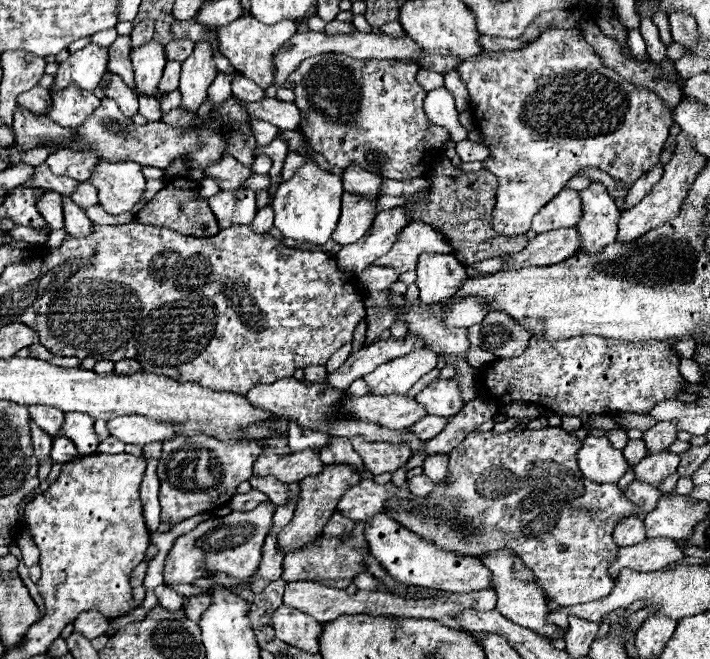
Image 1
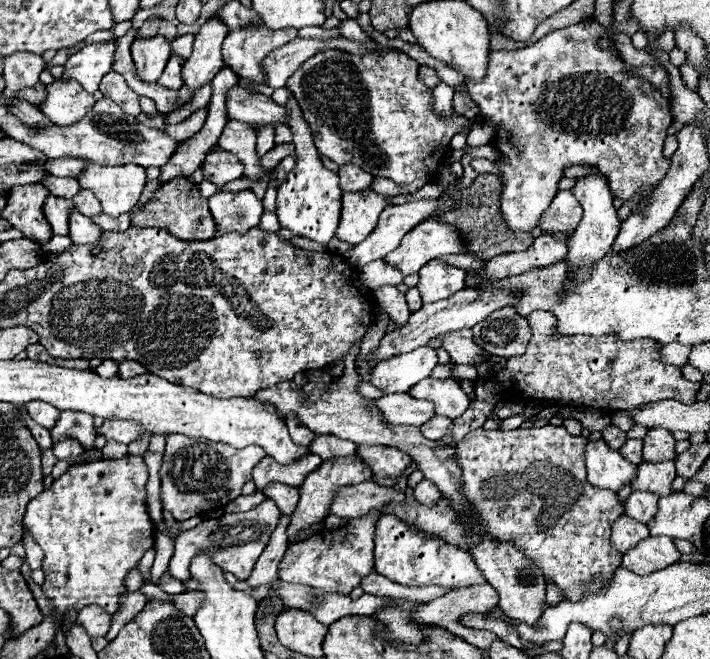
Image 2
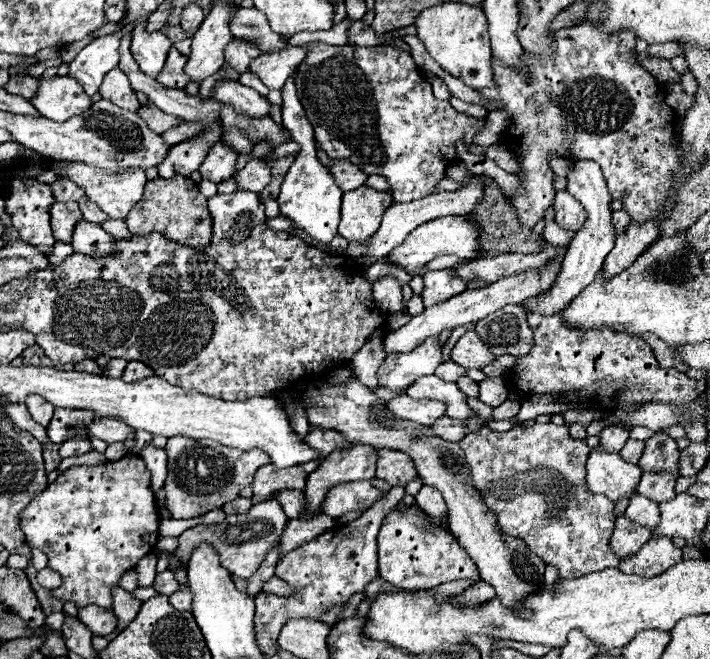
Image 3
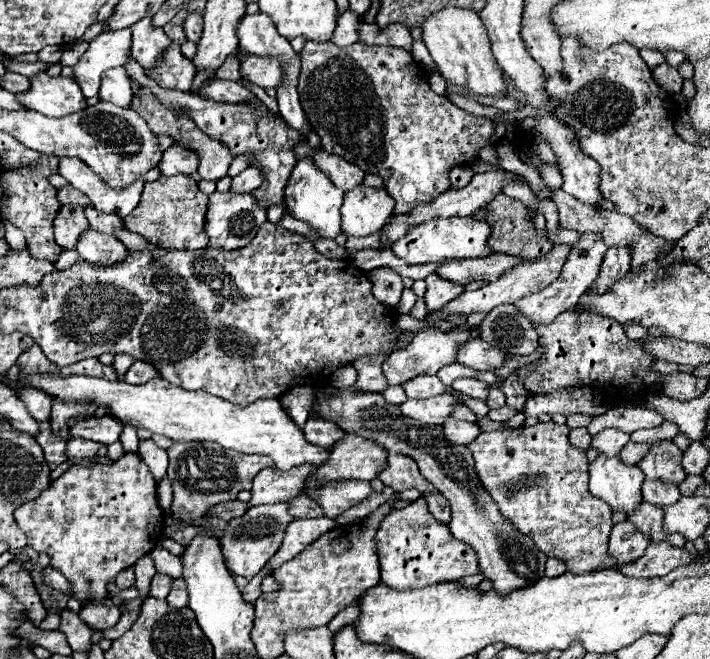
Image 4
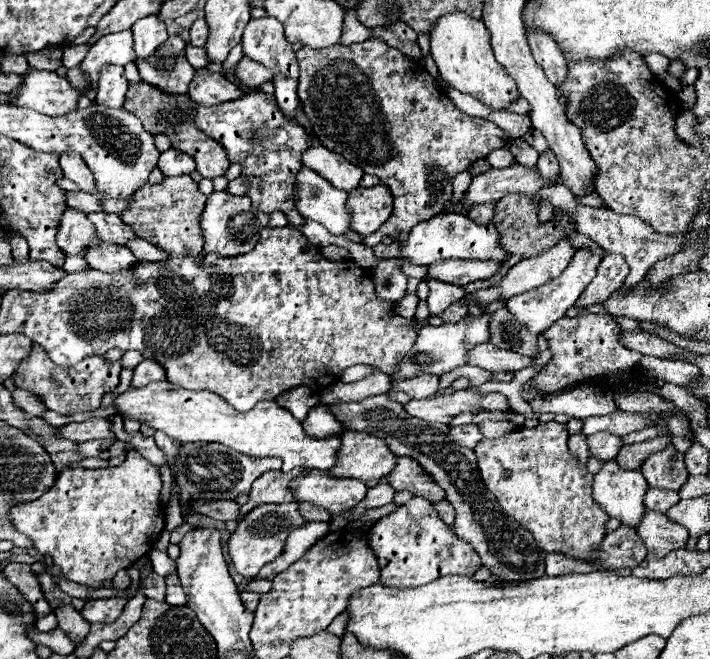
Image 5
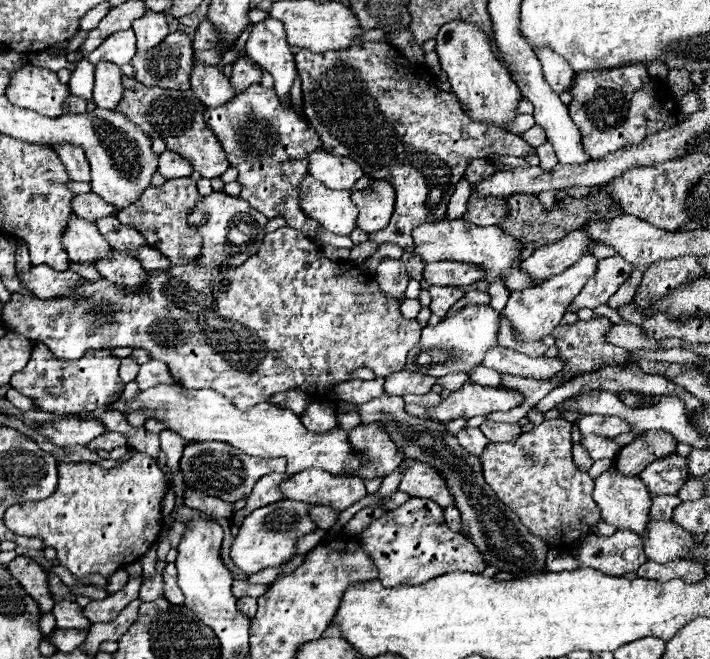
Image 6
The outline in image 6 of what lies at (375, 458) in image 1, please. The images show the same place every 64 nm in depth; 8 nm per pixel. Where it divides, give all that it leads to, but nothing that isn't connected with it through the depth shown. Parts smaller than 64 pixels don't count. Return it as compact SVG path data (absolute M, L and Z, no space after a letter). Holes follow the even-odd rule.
M416 462L406 470L398 490L414 496L414 498L430 498L434 500L438 506L442 508L450 508L454 506L454 496L448 490L448 484L444 480L444 476L440 474L440 470Z

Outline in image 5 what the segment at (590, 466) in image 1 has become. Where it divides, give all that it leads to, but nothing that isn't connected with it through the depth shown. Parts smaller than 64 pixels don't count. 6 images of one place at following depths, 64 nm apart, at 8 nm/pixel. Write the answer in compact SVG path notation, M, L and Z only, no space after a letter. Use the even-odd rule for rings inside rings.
M606 460L602 470L594 476L594 500L610 518L638 528L644 516L648 484L638 470L622 470L614 460Z

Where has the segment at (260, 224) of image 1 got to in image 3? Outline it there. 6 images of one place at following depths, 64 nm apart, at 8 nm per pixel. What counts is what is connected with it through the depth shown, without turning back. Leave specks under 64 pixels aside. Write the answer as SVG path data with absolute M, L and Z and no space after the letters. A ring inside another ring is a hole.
M278 216L278 218L268 218L266 224L272 228L272 230L278 230L278 232L288 232L288 230L294 230L294 224L290 220L286 220L284 216Z

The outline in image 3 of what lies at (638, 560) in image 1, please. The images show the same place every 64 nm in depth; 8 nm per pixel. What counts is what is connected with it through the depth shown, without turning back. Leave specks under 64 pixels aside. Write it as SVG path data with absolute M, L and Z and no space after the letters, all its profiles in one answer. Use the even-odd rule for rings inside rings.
M656 536L650 538L636 556L622 560L618 570L624 574L638 574L642 578L652 578L666 572L666 568L672 568L672 564L678 562L682 562L682 550L676 548L670 538Z

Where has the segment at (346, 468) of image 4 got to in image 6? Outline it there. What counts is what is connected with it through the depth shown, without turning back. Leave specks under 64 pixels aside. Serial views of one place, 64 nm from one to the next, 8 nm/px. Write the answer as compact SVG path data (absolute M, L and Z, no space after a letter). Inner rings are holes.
M378 422L350 430L350 444L358 450L364 448L368 458L374 464L374 466L362 468L358 472L358 476L364 480L384 478L386 474L394 472L400 466L400 462L404 460L404 456L402 456L404 452L394 444L390 434L380 428Z

